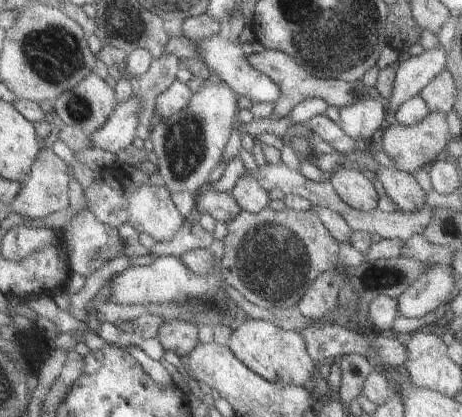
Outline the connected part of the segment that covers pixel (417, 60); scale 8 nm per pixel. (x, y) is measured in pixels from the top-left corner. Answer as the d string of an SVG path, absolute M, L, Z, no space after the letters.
M439 45L414 57L406 56L402 61L398 61L395 64L393 90L385 101L390 118L403 102L416 97L432 78L445 69L446 62L446 54Z

